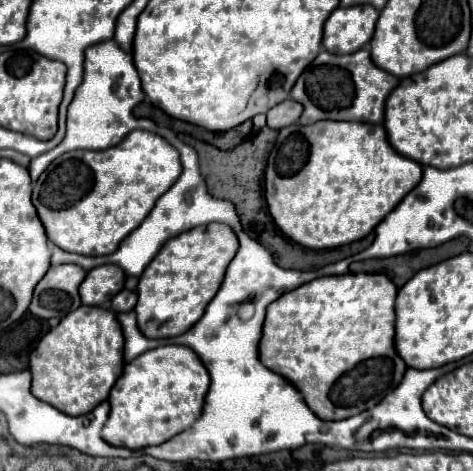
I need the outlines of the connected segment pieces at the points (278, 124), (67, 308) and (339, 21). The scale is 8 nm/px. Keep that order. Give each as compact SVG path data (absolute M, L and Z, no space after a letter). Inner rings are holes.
M285 99L283 103L275 105L273 109L269 109L267 113L267 127L269 129L283 129L285 125L293 125L299 121L303 107L293 101L293 99Z
M79 265L49 267L45 277L35 287L29 311L41 319L65 317L75 311L81 305L77 289L85 275L87 271Z
M357 5L347 9L335 9L323 27L323 47L333 55L347 55L363 49L377 23L377 9L371 5Z

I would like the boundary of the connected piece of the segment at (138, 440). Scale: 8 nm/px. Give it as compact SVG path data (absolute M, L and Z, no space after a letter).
M183 345L149 349L131 363L125 363L121 377L111 387L107 397L111 413L103 425L101 437L109 445L133 451L149 445L161 445L195 423L201 415L207 389L209 373L191 349Z

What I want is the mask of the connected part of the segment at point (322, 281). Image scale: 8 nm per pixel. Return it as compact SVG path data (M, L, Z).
M381 273L313 279L267 307L259 359L301 391L319 419L353 417L377 405L381 395L399 385L407 369L393 345L395 297L397 287Z

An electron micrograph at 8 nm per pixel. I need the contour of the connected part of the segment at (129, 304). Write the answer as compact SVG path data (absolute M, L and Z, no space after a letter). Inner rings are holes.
M123 289L121 293L117 293L117 297L111 299L111 309L115 313L121 313L121 311L133 311L135 309L135 303L137 303L137 295L129 289Z

